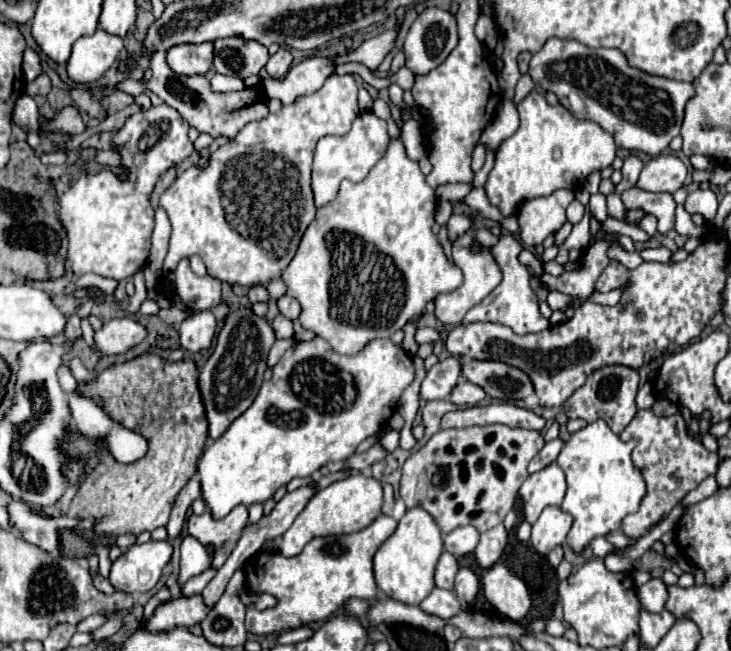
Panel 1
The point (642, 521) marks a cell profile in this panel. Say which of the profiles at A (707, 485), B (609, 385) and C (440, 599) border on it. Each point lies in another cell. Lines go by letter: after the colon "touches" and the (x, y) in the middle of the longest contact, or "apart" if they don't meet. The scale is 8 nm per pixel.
A: touches (697, 486)
B: touches (629, 422)
C: apart

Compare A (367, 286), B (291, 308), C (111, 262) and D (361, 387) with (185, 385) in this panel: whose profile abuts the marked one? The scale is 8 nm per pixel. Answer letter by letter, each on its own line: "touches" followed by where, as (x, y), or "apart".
A: apart
B: apart
C: apart
D: touches (197, 459)

